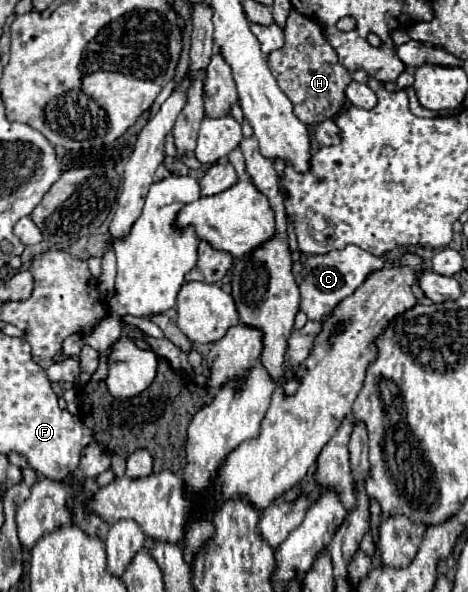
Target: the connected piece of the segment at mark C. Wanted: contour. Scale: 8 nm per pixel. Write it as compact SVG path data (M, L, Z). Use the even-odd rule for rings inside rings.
M346 246L344 250L334 250L330 254L322 256L308 256L304 266L304 280L300 284L300 308L306 312L308 320L320 320L326 312L332 312L336 304L340 304L344 298L348 298L362 282L376 270L384 268L384 260L358 248L358 246Z

